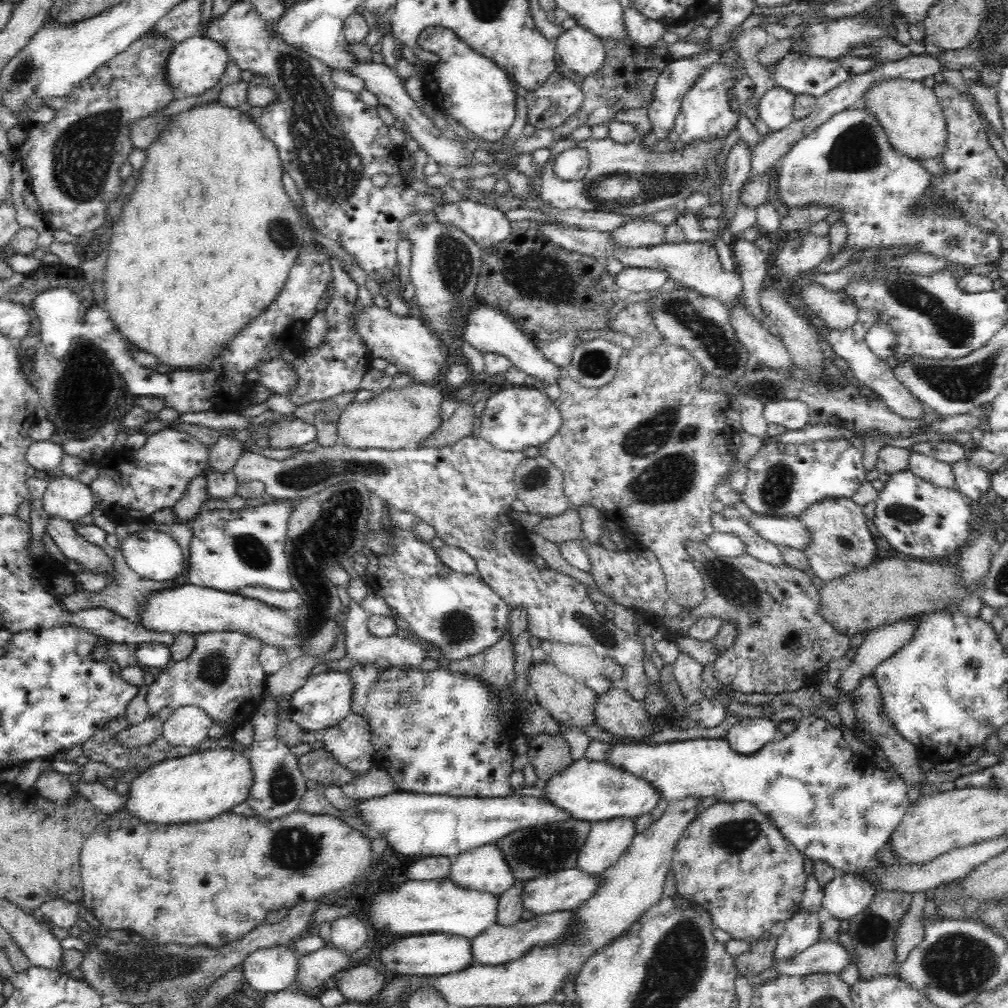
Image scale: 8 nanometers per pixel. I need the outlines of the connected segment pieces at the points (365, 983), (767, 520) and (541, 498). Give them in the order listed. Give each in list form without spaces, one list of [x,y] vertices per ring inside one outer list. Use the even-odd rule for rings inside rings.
[[[357,965],[346,969],[346,972],[338,971],[338,986],[336,989],[340,991],[346,1002],[356,1001],[364,1004],[372,1001],[382,991],[387,981],[387,977],[373,967]]]
[[[750,514],[748,523],[758,535],[778,548],[792,548],[806,552],[806,548],[812,544],[810,531],[796,517]]]
[[[542,454],[536,458],[525,457],[516,467],[513,482],[517,498],[524,502],[529,512],[548,519],[568,509],[562,473]]]

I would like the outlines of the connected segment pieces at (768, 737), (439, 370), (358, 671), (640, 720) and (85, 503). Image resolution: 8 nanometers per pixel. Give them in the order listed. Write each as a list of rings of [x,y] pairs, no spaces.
[[[744,717],[729,729],[725,739],[734,752],[751,755],[774,740],[776,726],[777,722],[767,717]]]
[[[372,303],[366,304],[358,312],[353,312],[352,327],[355,328],[356,335],[360,336],[360,340],[363,340],[363,344],[368,347],[373,359],[386,359],[390,364],[396,365],[400,372],[406,372],[407,376],[411,376],[419,382],[424,382],[424,384],[435,386],[441,383],[443,372],[447,366],[447,352],[440,348],[440,340],[436,339],[436,336],[432,336],[432,332],[428,331],[428,327],[418,318],[412,318],[412,316],[400,317],[390,312],[388,308],[378,307]]]
[[[356,666],[349,670],[348,675],[351,676],[352,683],[355,684],[351,692],[352,713],[363,714],[367,718],[370,739],[374,750],[376,750],[375,757],[378,765],[396,780],[400,790],[405,791],[405,793],[452,797],[504,798],[513,795],[514,790],[511,786],[508,788],[492,788],[492,786],[502,786],[502,784],[506,784],[506,778],[510,778],[510,774],[512,774],[512,760],[514,760],[515,756],[512,750],[512,741],[516,736],[520,737],[520,732],[502,728],[502,724],[494,718],[492,710],[494,710],[496,702],[492,700],[488,688],[484,686],[482,681],[478,681],[472,675],[468,677],[468,675],[450,673],[448,669],[422,672],[420,668],[411,668],[406,671],[398,668],[382,668],[382,670],[378,670],[378,668],[370,668],[370,666]]]
[[[612,685],[605,692],[601,694],[596,693],[596,702],[592,713],[594,713],[594,724],[604,728],[604,730],[614,734],[614,736],[638,740],[638,738],[652,734],[652,723],[648,719],[648,713],[640,705],[640,701],[637,701],[625,689],[616,688]]]
[[[66,476],[52,479],[43,496],[43,509],[52,518],[74,523],[93,511],[93,494],[88,485]]]

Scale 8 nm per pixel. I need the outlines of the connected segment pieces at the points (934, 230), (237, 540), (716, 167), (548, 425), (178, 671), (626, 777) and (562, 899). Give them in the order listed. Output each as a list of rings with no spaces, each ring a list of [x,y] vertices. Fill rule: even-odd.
[[[866,108],[847,109],[836,114],[824,124],[818,126],[810,134],[798,140],[792,148],[780,159],[777,170],[778,185],[775,192],[776,200],[785,205],[788,210],[802,207],[828,207],[830,211],[839,210],[840,221],[847,228],[846,247],[860,252],[871,248],[908,248],[920,251],[920,254],[931,254],[936,258],[946,259],[946,263],[958,264],[963,267],[978,266],[978,264],[996,264],[1004,252],[1000,239],[991,232],[971,226],[967,218],[941,214],[949,211],[947,208],[930,208],[921,210],[917,202],[922,195],[940,195],[934,191],[934,176],[916,159],[898,153],[889,143],[887,134],[880,123]]]
[[[276,501],[256,507],[239,510],[210,509],[202,510],[192,522],[194,533],[186,562],[187,583],[199,588],[214,588],[220,592],[241,593],[244,588],[268,588],[269,590],[288,591],[292,589],[292,576],[285,550],[287,523],[293,512],[290,501]]]
[[[609,136],[600,140],[588,138],[586,141],[562,138],[550,148],[549,159],[540,169],[542,189],[539,198],[560,211],[576,208],[583,211],[612,211],[632,218],[652,216],[670,207],[684,206],[686,199],[695,193],[709,196],[713,189],[720,188],[726,174],[726,158],[719,160],[724,145],[725,141],[719,140],[692,140],[679,149],[671,146],[664,152],[645,148],[641,139],[618,144]],[[569,148],[589,152],[590,172],[582,182],[562,180],[554,169],[556,157]]]
[[[513,384],[497,392],[488,392],[481,414],[480,438],[502,451],[523,452],[525,448],[539,448],[547,443],[561,427],[561,414],[556,405],[536,386]]]
[[[208,631],[198,633],[194,637],[196,648],[186,660],[171,661],[166,667],[151,670],[157,675],[154,684],[146,688],[149,718],[156,718],[157,712],[166,706],[170,706],[172,710],[181,706],[194,706],[202,709],[212,723],[223,724],[228,733],[232,734],[246,721],[251,720],[253,712],[265,696],[267,674],[259,662],[264,644],[260,639],[256,639],[256,636],[244,635],[244,632],[240,631]]]
[[[588,757],[573,761],[568,768],[556,772],[546,784],[546,801],[566,811],[574,819],[592,823],[612,819],[636,819],[642,814],[651,813],[660,804],[660,800],[662,796],[655,786],[624,770],[620,774],[618,792],[618,767],[607,761],[593,761]]]
[[[574,866],[537,879],[530,879],[522,884],[522,910],[528,910],[532,916],[544,913],[564,912],[576,909],[584,900],[588,900],[598,888],[599,876],[588,875]]]

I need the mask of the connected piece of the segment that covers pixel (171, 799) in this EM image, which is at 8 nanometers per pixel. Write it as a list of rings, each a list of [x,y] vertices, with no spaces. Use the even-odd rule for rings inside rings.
[[[204,750],[194,753],[190,753],[186,756],[172,757],[171,759],[163,760],[162,762],[156,763],[154,766],[146,766],[139,775],[134,775],[130,780],[130,791],[128,792],[127,802],[124,804],[124,809],[132,816],[138,817],[138,819],[144,819],[148,823],[160,823],[160,824],[180,824],[180,823],[193,823],[194,821],[207,821],[216,818],[223,812],[230,811],[236,804],[243,803],[247,800],[250,788],[252,786],[252,768],[248,758],[244,755],[244,752],[238,752],[238,750]]]

